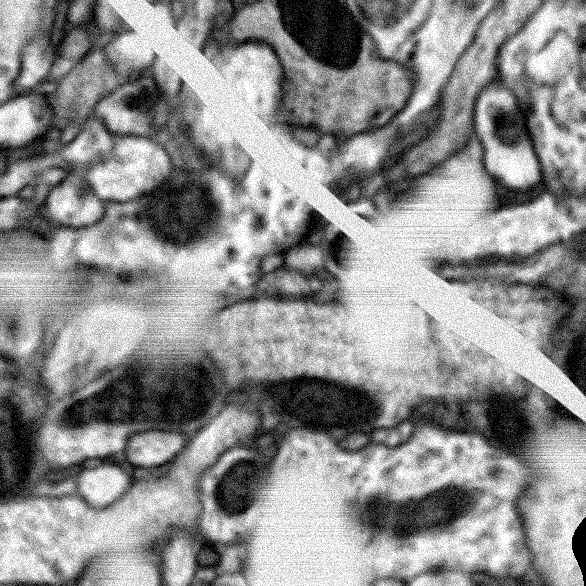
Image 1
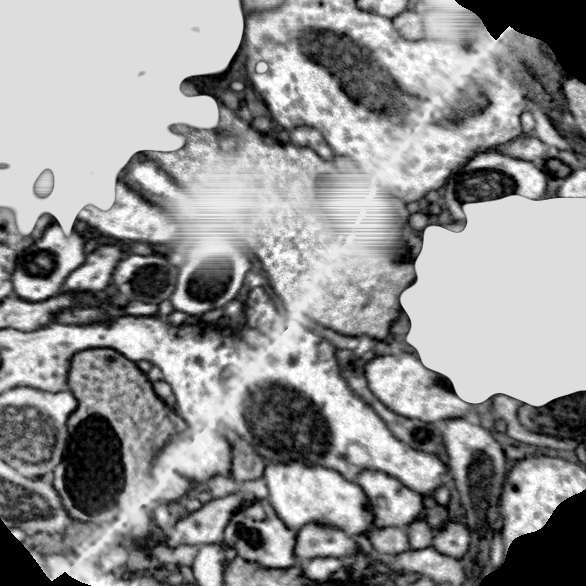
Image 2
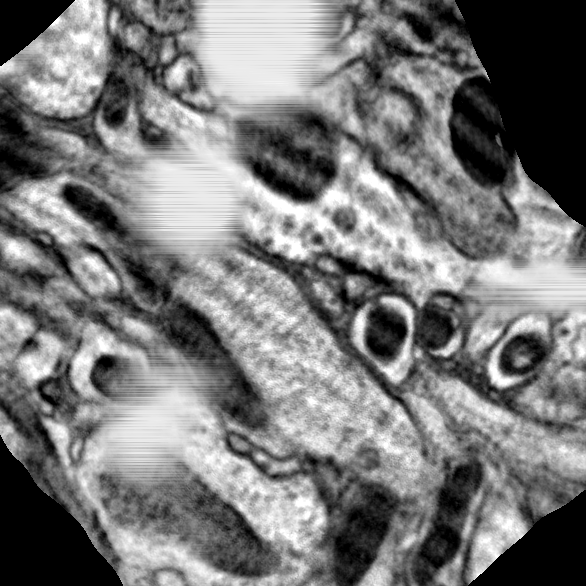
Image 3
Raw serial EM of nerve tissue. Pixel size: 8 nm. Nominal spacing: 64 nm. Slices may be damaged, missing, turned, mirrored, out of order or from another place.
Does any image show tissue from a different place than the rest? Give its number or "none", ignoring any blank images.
none

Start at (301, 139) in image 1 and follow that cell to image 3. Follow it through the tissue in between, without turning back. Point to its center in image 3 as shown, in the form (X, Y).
(409, 197)

